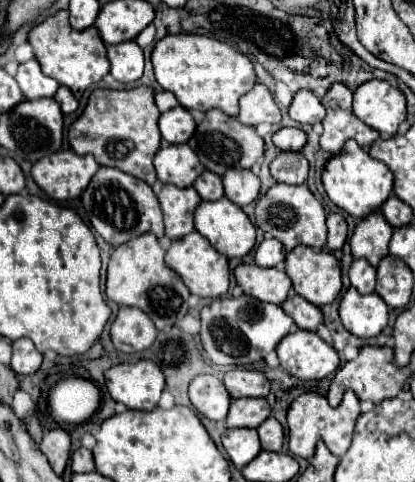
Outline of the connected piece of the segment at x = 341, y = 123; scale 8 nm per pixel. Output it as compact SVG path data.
M334 84L328 94L322 98L326 108L326 118L322 120L324 134L320 136L320 148L330 154L340 154L342 144L350 138L360 146L372 144L380 138L380 134L366 126L352 110L352 92L344 84Z

